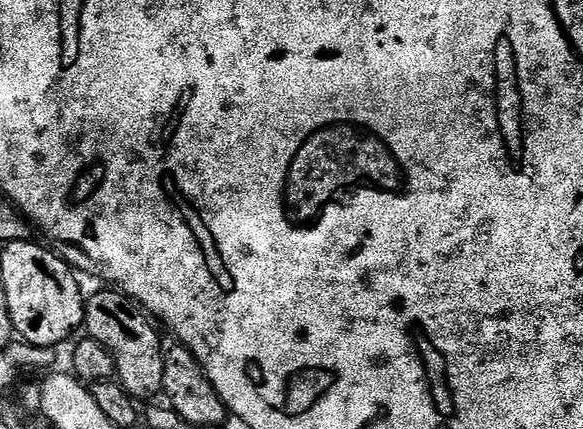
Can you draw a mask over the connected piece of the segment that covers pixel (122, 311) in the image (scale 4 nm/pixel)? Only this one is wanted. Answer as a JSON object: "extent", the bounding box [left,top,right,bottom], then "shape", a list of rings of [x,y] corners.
{"extent":[84,290,164,396],"shape":[[[117,290],[98,292],[84,304],[84,332],[89,339],[100,342],[114,359],[114,371],[118,383],[124,386],[129,396],[154,396],[163,391],[164,343],[156,329],[150,325],[147,315],[137,300]]]}

